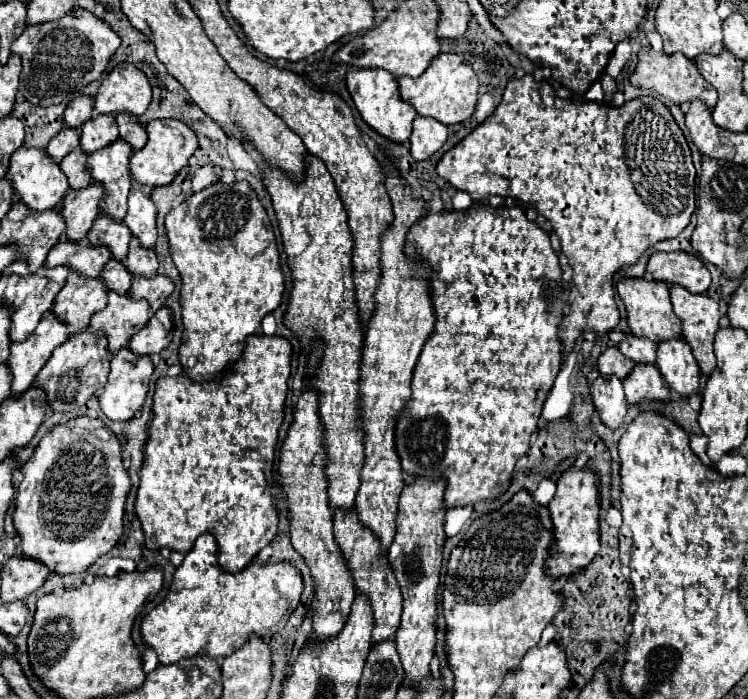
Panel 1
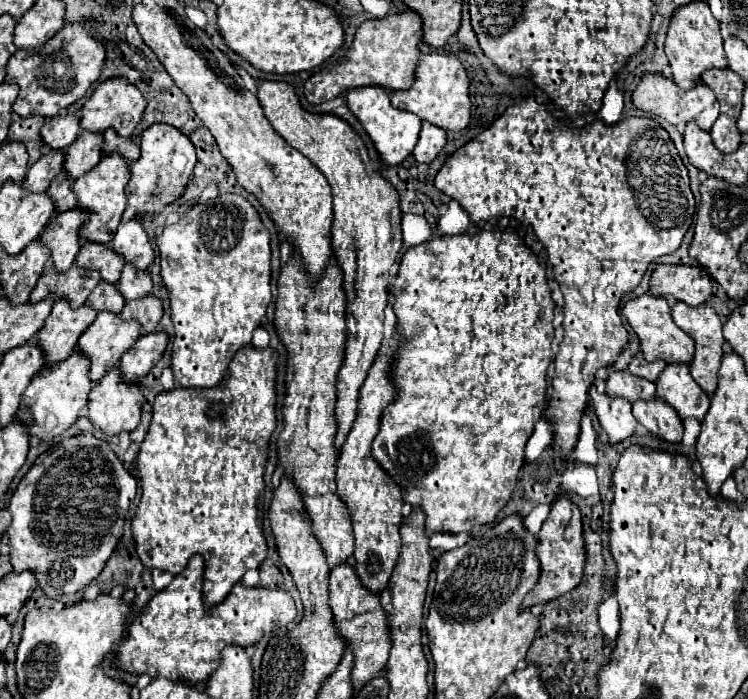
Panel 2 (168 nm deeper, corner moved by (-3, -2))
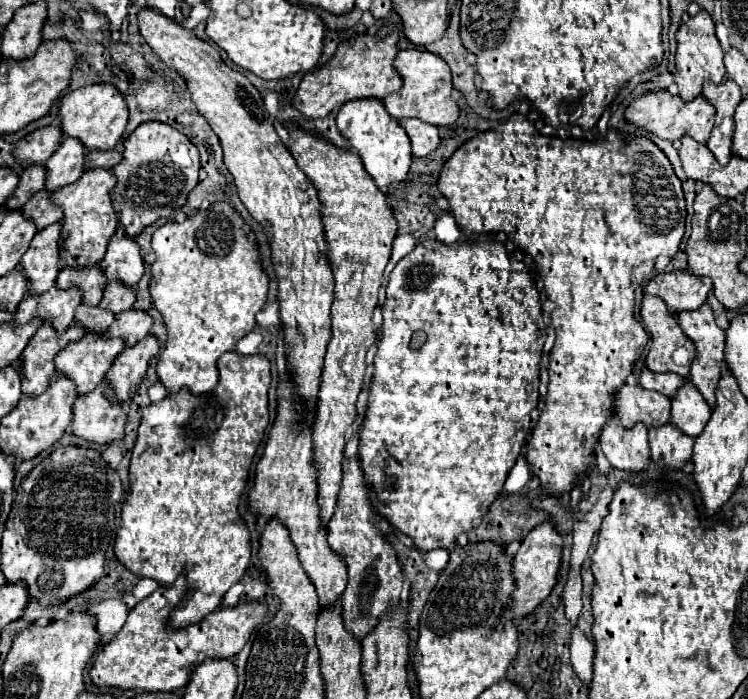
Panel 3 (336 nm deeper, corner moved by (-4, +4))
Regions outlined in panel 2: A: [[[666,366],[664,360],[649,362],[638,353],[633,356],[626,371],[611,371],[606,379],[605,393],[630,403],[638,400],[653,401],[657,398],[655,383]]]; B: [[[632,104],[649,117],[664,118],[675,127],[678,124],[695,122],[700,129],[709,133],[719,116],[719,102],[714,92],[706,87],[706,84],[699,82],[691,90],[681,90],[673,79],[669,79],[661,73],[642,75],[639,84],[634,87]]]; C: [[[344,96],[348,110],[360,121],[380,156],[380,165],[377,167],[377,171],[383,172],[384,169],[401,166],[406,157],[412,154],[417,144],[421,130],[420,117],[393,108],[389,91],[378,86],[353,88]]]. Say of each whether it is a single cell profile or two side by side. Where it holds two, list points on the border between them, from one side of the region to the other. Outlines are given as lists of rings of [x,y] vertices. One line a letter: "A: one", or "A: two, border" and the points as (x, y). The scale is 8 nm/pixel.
A: two, border (626, 371), (640, 377), (654, 383)
B: one
C: one

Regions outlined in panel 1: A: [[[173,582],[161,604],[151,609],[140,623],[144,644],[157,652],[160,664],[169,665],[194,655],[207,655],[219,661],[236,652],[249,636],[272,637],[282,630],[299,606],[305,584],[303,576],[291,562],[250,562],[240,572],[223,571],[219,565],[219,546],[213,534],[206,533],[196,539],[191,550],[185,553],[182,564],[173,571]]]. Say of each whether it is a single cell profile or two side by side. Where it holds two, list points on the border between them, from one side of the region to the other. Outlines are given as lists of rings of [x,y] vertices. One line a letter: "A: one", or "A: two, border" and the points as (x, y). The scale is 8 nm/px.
A: one

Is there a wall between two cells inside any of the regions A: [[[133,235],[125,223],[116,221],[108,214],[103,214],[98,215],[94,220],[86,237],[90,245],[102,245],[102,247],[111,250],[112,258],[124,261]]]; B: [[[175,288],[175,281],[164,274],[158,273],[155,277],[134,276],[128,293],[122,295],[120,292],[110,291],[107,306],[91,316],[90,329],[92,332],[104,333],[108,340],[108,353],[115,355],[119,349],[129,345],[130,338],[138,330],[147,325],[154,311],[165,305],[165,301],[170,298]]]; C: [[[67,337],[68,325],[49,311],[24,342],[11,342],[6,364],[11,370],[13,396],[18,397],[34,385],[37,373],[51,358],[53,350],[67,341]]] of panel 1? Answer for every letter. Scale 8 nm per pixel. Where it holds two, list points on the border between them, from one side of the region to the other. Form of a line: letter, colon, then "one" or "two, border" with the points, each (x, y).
A: one
B: two, border (127, 293), (136, 299), (142, 297), (153, 311)
C: one

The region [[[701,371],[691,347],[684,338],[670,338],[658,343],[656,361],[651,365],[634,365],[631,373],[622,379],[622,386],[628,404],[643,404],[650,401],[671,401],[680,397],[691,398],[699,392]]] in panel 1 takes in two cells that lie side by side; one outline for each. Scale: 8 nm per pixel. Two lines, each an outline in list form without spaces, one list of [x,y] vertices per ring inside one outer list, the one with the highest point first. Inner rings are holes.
[[[670,338],[659,342],[654,364],[677,398],[691,398],[699,392],[702,373],[684,338]]]
[[[656,364],[634,365],[631,373],[622,379],[622,386],[628,404],[643,404],[650,401],[671,401],[676,398],[665,383]]]

